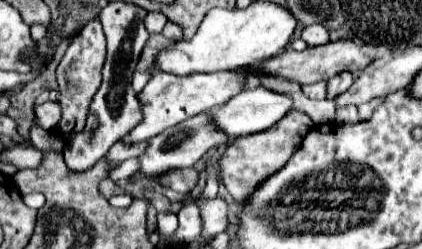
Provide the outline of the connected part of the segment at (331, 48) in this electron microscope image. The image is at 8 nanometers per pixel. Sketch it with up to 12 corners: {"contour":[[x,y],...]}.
{"contour":[[338,40],[270,58],[258,66],[298,84],[358,74],[372,44]]}

